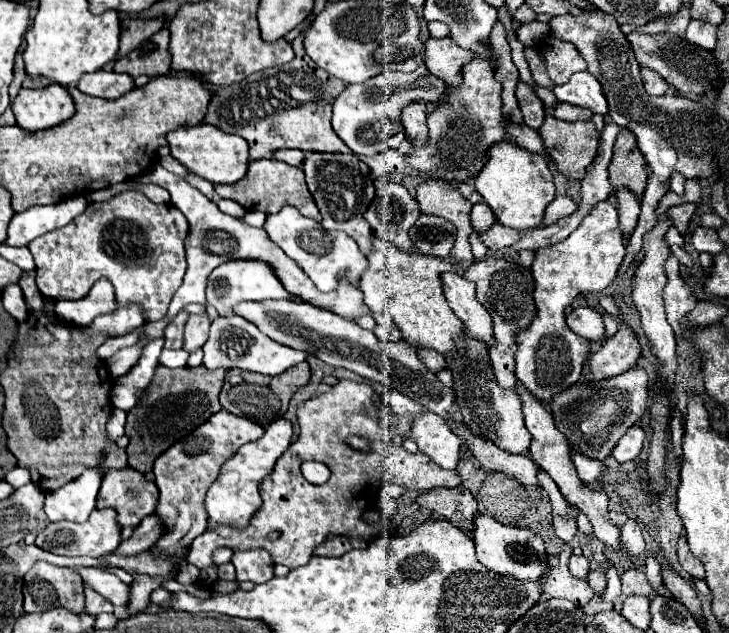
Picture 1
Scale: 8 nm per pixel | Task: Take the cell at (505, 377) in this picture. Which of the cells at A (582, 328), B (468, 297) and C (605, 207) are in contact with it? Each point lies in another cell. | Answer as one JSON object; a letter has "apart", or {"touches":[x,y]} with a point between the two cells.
{"A":"apart","B":{"touches":[482,306]},"C":{"touches":[527,324]}}

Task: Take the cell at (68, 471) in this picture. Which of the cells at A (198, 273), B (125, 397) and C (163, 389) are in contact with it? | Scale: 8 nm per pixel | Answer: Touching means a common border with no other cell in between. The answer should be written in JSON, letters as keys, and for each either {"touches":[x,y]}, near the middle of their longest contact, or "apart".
{"A":{"touches":[108,370]},"B":{"touches":[111,393]},"C":{"touches":[127,457]}}

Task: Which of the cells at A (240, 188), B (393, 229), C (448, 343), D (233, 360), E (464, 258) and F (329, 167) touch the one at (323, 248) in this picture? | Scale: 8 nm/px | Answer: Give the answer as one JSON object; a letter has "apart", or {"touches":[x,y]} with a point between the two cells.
{"A":{"touches":[298,212]},"B":"apart","C":{"touches":[363,270]},"D":"apart","E":"apart","F":{"touches":[348,236]}}

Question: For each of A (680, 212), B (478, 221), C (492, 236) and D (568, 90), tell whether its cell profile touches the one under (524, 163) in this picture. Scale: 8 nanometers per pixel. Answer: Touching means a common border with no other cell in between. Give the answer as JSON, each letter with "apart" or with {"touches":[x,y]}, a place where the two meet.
{"A":"apart","B":{"touches":[490,210]},"C":{"touches":[508,226]},"D":"apart"}

